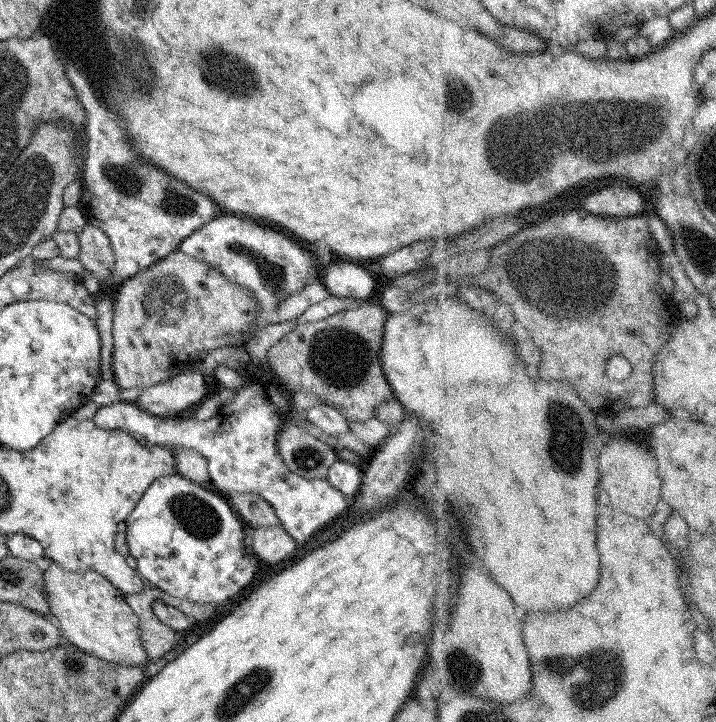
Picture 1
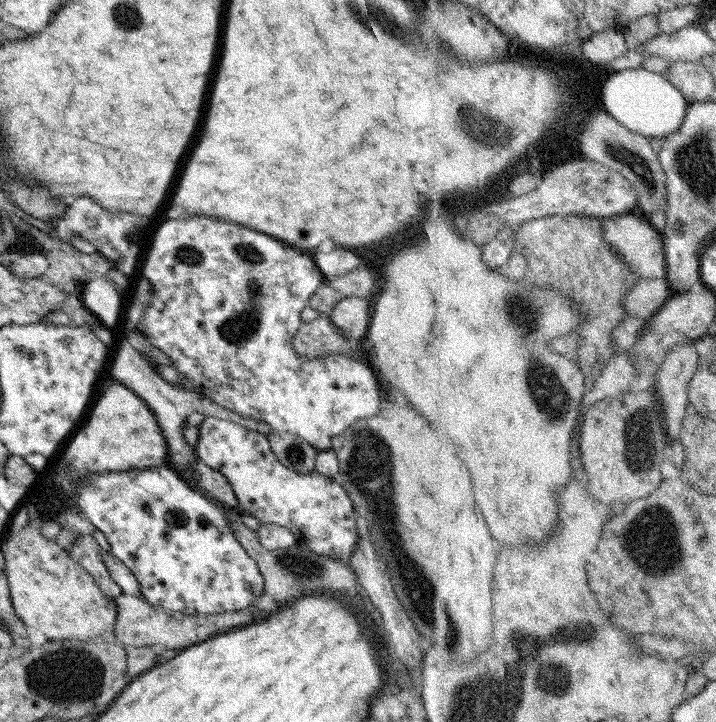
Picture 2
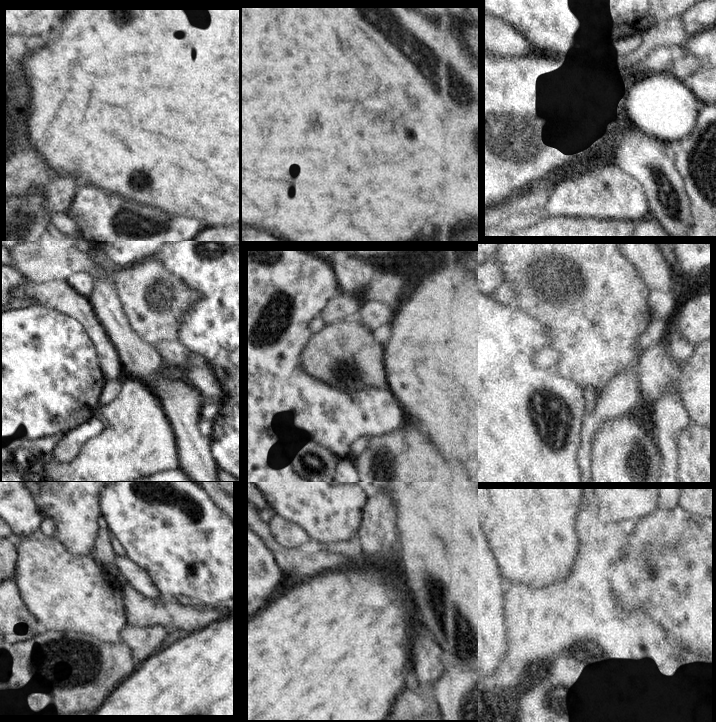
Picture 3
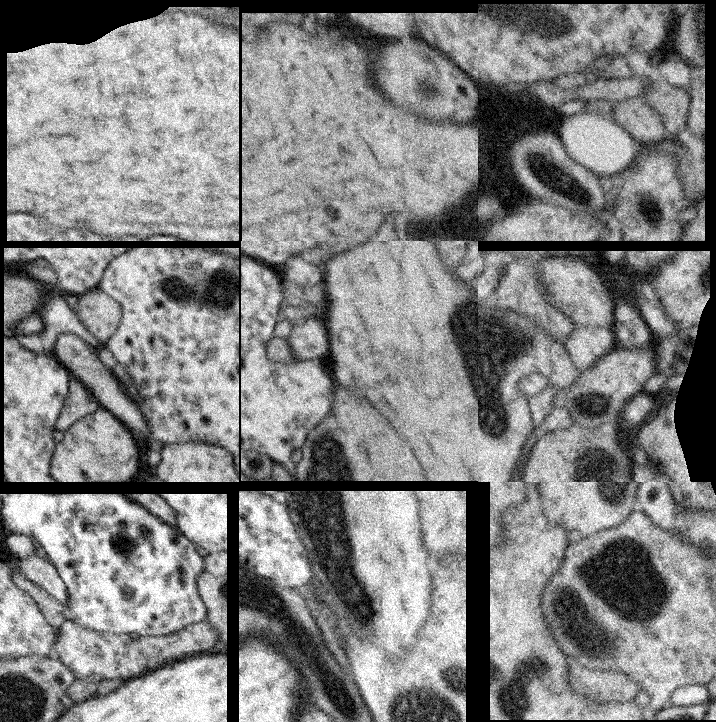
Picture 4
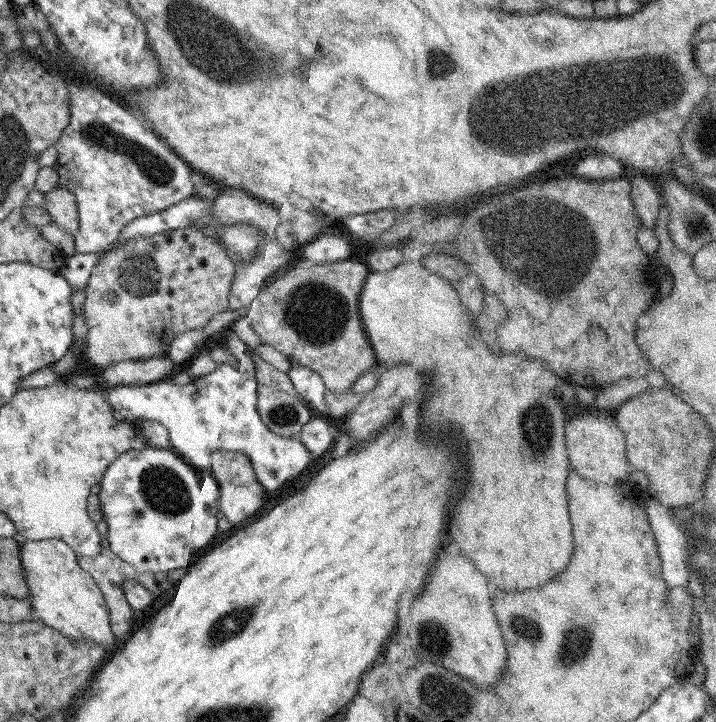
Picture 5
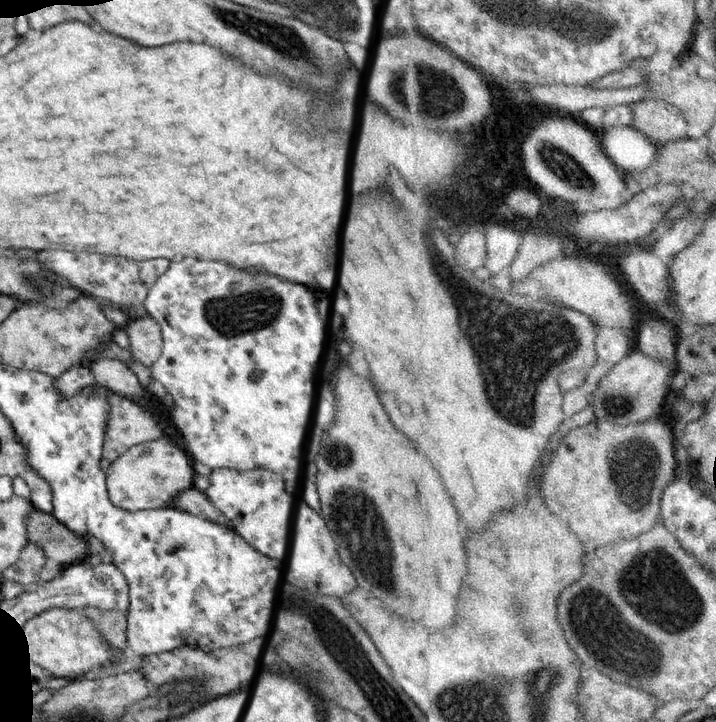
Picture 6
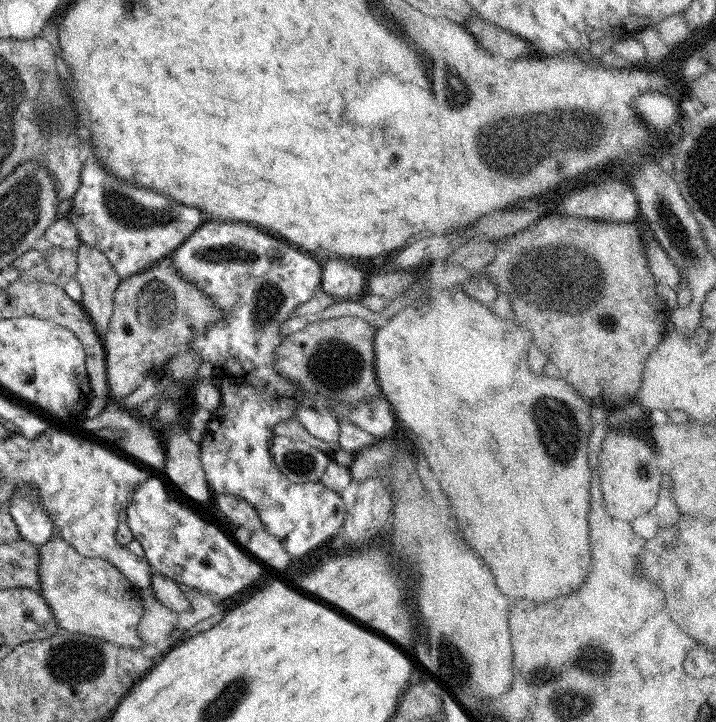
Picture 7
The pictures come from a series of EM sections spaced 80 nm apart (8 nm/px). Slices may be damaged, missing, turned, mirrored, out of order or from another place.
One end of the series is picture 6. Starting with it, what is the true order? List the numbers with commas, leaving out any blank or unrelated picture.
6, 4, 2, 3, 7, 1, 5

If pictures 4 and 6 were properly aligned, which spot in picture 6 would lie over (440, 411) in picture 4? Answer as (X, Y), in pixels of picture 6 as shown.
(463, 422)

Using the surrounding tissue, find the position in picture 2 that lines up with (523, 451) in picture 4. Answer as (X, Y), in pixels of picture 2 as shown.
(570, 409)

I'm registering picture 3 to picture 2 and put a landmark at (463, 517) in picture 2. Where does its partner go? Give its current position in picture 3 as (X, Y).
(474, 508)

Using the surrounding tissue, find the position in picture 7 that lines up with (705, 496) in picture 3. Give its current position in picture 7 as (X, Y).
(707, 493)

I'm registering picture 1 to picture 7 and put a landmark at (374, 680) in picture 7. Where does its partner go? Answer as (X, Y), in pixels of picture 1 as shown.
(366, 692)

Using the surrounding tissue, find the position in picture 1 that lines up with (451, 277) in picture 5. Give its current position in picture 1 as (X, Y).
(476, 316)

